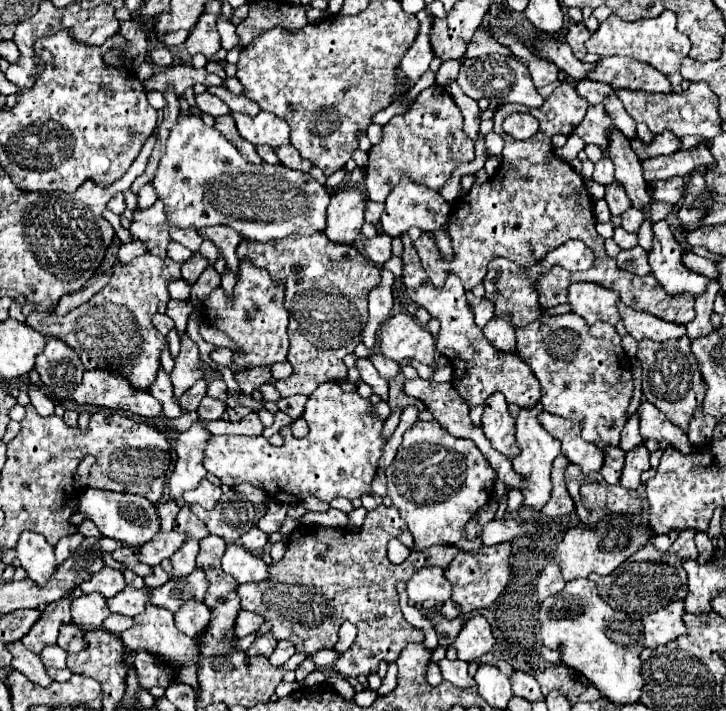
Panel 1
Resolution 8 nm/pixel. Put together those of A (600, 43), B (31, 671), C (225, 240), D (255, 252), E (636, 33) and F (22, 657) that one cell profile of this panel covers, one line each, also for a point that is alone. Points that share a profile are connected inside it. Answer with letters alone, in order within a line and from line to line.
A E
B F
C
D

